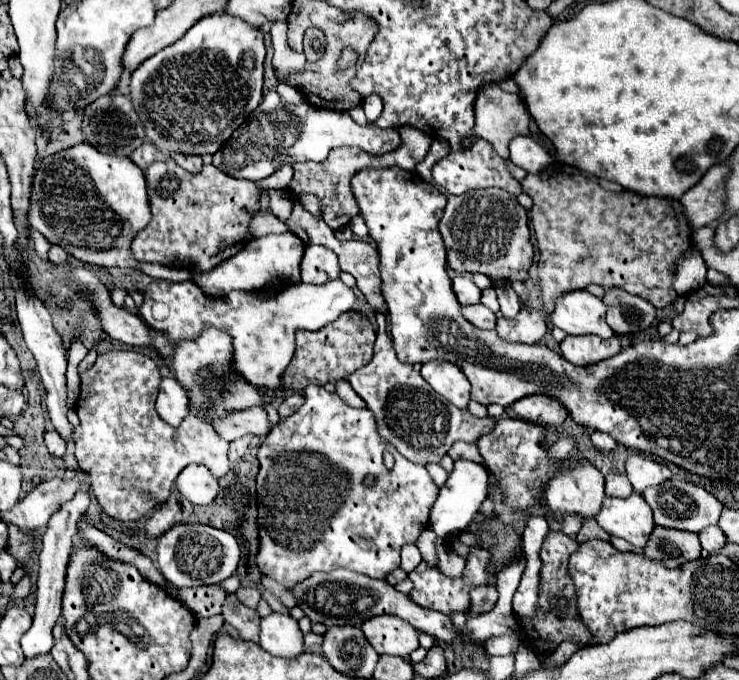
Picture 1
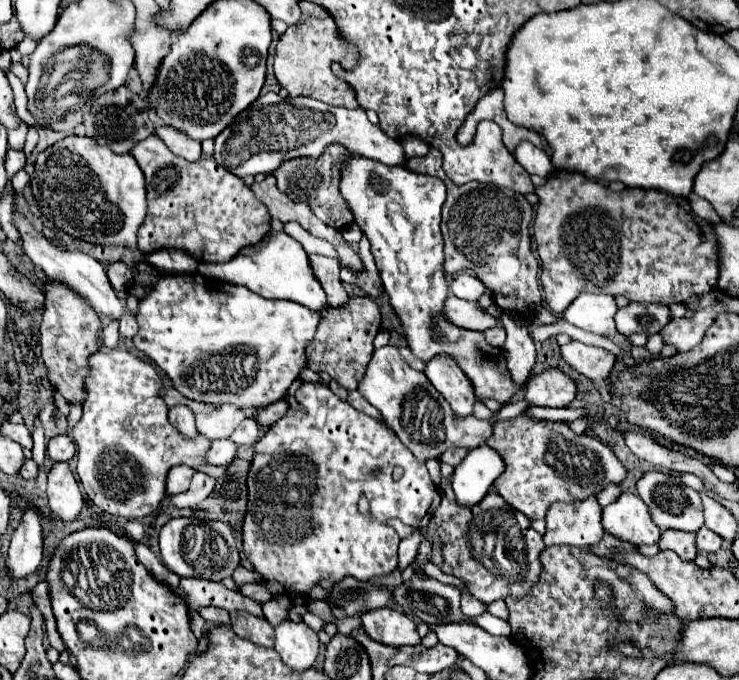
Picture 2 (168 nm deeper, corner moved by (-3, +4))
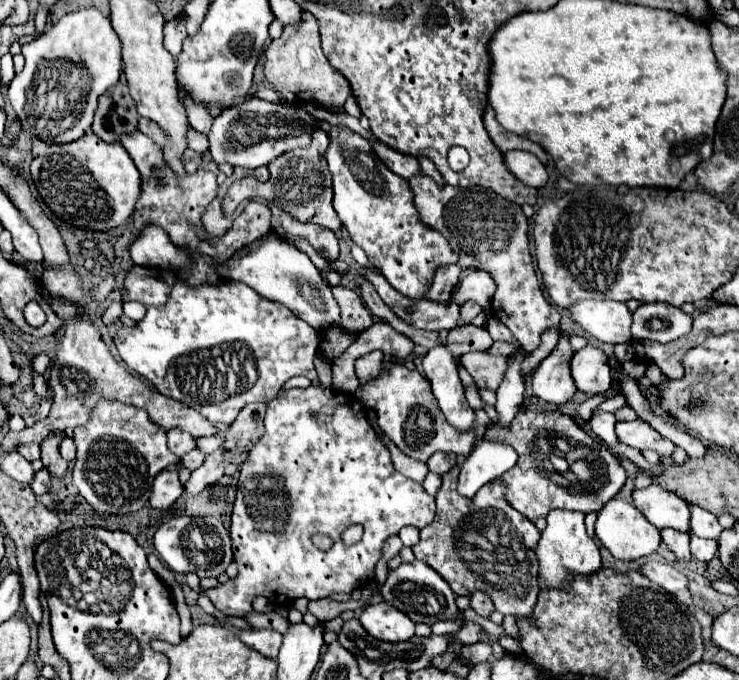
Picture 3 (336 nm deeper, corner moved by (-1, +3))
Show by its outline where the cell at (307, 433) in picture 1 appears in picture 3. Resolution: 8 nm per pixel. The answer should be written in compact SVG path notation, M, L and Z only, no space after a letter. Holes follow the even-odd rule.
M306 387L306 389L282 389L278 391L276 399L272 399L266 405L266 417L264 417L264 435L262 439L254 445L254 449L250 451L248 459L244 461L242 469L240 469L240 479L238 479L238 491L236 491L236 501L234 501L234 509L232 509L232 525L230 525L230 537L232 537L232 551L234 551L234 561L238 565L238 575L234 579L228 579L222 585L216 585L214 589L208 589L206 595L212 601L212 605L222 611L226 617L246 617L248 613L252 613L252 601L254 597L262 595L268 597L274 605L278 603L292 603L298 597L306 597L310 601L314 599L324 599L330 597L332 593L352 593L354 589L358 589L362 583L368 583L374 579L374 567L378 563L378 559L382 557L382 545L390 535L398 535L398 531L406 525L416 525L416 527L426 527L432 523L434 513L436 513L436 505L434 505L434 497L430 497L420 483L404 477L402 473L398 473L390 461L390 451L376 439L376 433L372 429L372 425L366 419L366 409L358 403L358 399L354 395L346 395L328 387ZM350 525L362 525L364 527L364 535L360 539L360 543L354 543L350 547L346 547L340 539L340 535L350 527ZM314 533L326 533L334 539L334 547L330 551L320 551L312 545L310 537Z

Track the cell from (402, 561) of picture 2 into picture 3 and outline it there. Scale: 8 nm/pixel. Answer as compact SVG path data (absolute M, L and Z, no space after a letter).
M404 527L404 529L400 531L400 539L402 539L402 543L404 543L406 547L414 547L416 541L420 539L420 529L418 529L418 527Z

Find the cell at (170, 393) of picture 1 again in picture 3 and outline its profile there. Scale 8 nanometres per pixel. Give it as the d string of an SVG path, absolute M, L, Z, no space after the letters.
M172 429L172 431L168 431L168 445L174 455L184 457L188 451L194 449L194 437L180 429Z

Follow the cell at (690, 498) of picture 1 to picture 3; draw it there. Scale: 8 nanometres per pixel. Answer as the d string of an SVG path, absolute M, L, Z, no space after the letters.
M658 485L634 491L634 505L644 513L644 517L654 523L674 523L674 525L656 525L658 529L672 527L678 531L690 529L690 505L684 499L678 499L674 493Z

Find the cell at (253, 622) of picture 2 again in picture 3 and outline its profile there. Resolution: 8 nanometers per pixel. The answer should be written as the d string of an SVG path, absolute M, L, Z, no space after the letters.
M252 629L252 631L240 631L242 643L246 643L250 649L262 653L264 657L276 659L280 645L282 645L282 635L278 631L270 629Z

